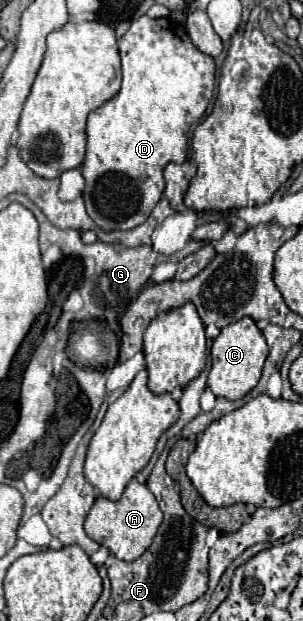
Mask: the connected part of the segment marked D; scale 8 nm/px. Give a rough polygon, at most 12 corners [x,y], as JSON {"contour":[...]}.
{"contour":[[180,23],[118,39],[122,89],[88,115],[84,203],[144,223],[214,93]]}

